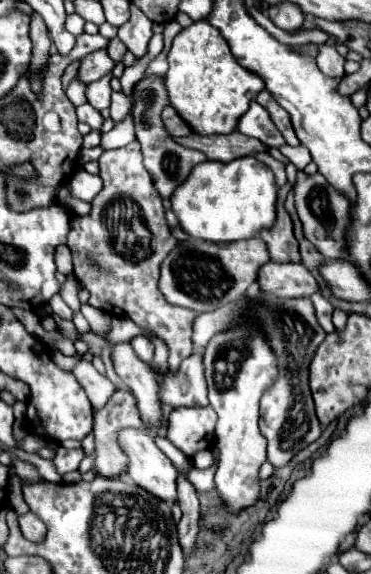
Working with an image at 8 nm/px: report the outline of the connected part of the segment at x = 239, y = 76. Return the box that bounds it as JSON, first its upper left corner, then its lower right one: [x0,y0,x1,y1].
[165,20,265,136]

